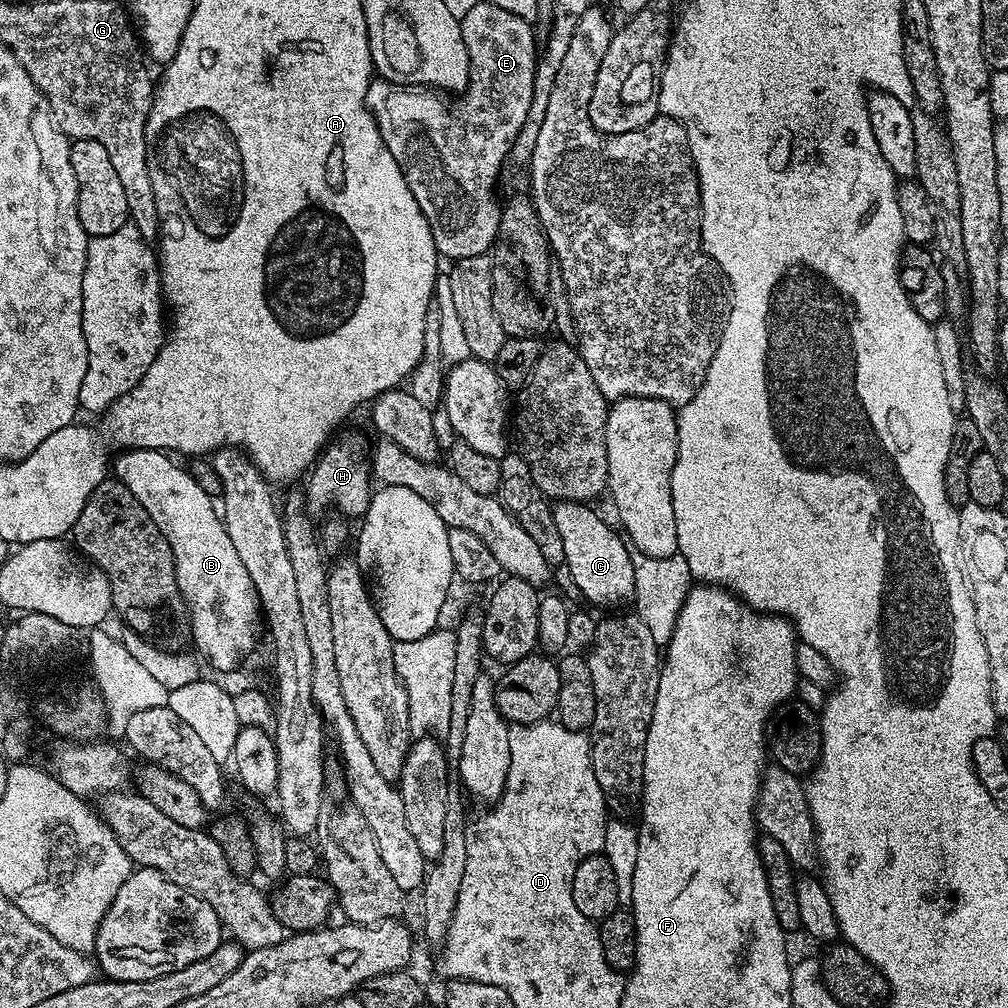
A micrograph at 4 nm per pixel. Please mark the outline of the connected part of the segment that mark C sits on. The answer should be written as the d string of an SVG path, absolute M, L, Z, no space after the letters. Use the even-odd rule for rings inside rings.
M577 500L557 501L551 507L554 526L562 537L564 568L588 601L598 606L631 603L636 596L631 549L623 535L591 508L589 503Z

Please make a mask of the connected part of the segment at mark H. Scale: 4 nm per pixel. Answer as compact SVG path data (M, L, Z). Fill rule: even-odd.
M344 436L337 444L329 443L319 453L307 480L306 507L312 514L317 514L316 512L324 514L329 510L335 510L345 518L352 518L352 516L360 518L363 517L364 511L368 509L368 504L372 500L372 492L370 487L368 488L370 456L366 450L364 452L361 440L354 436Z

